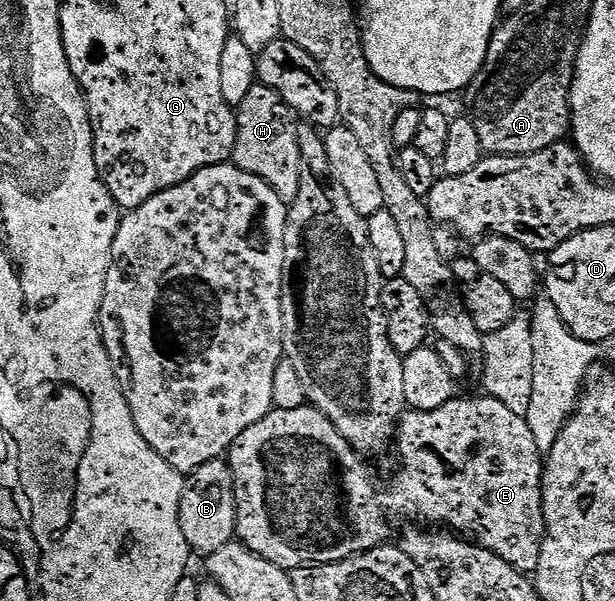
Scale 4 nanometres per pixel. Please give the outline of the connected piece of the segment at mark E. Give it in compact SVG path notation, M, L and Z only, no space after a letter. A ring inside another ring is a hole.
M455 397L444 405L440 405L440 409L407 410L406 414L402 416L396 432L396 447L398 443L398 451L402 454L402 463L406 468L395 477L394 484L390 487L391 496L374 488L374 479L370 476L369 469L362 464L363 456L355 451L352 445L348 445L348 441L344 441L344 437L340 437L336 425L332 425L332 421L328 421L328 417L324 417L324 413L320 413L315 407L309 405L300 409L269 411L264 418L256 421L256 425L244 429L244 433L240 433L240 437L230 446L228 452L228 462L232 469L234 492L236 493L237 542L245 545L252 553L264 557L264 561L272 561L272 565L283 567L285 571L289 572L298 567L312 567L319 563L342 563L346 559L351 559L353 555L362 555L366 551L383 546L389 540L386 539L390 535L390 523L386 520L386 507L392 506L395 499L402 506L404 514L415 515L416 518L423 519L423 521L418 521L426 525L445 525L451 532L462 537L469 537L476 541L477 546L496 553L496 557L508 561L508 565L512 565L518 571L533 573L540 561L542 540L546 538L546 518L542 512L544 452L536 449L536 437L532 437L532 429L528 429L526 417L516 416L511 409L494 398L483 398L461 399L461 397Z

